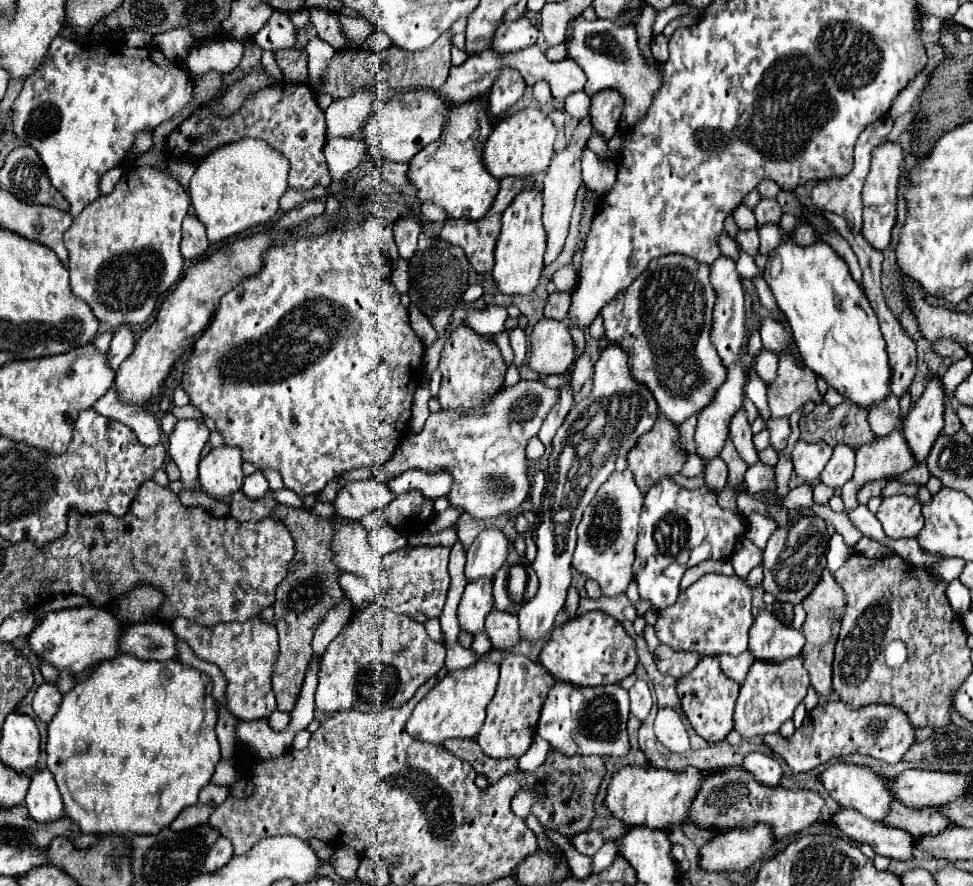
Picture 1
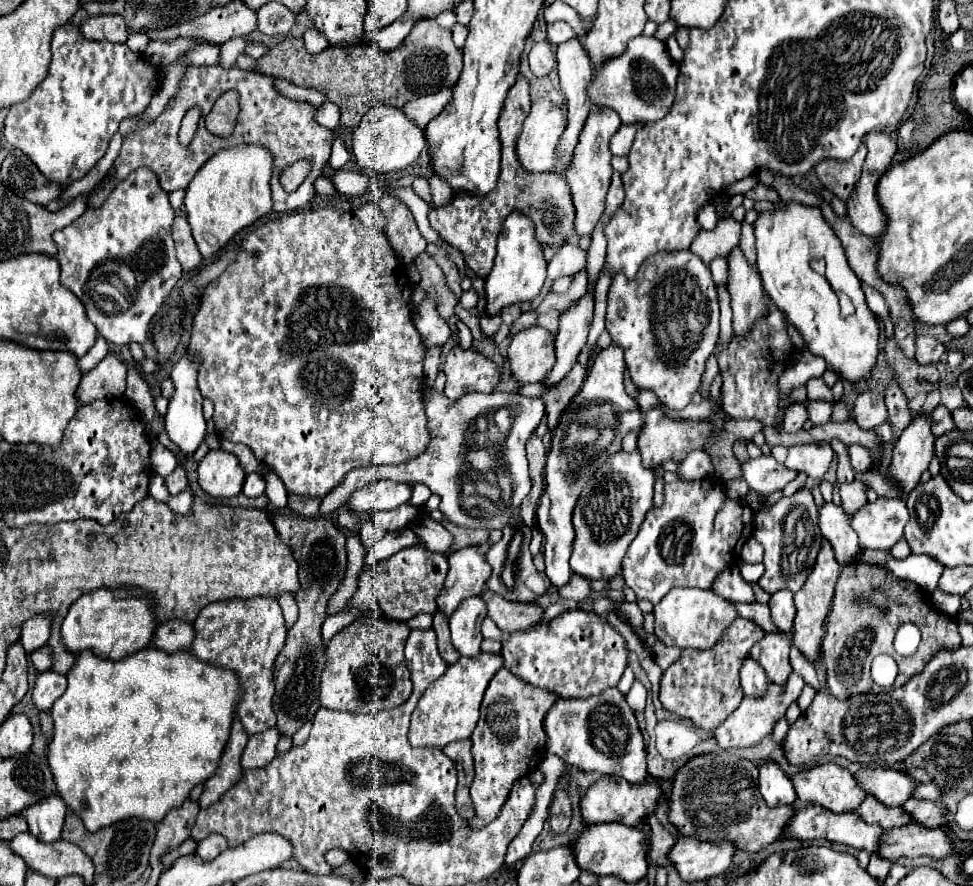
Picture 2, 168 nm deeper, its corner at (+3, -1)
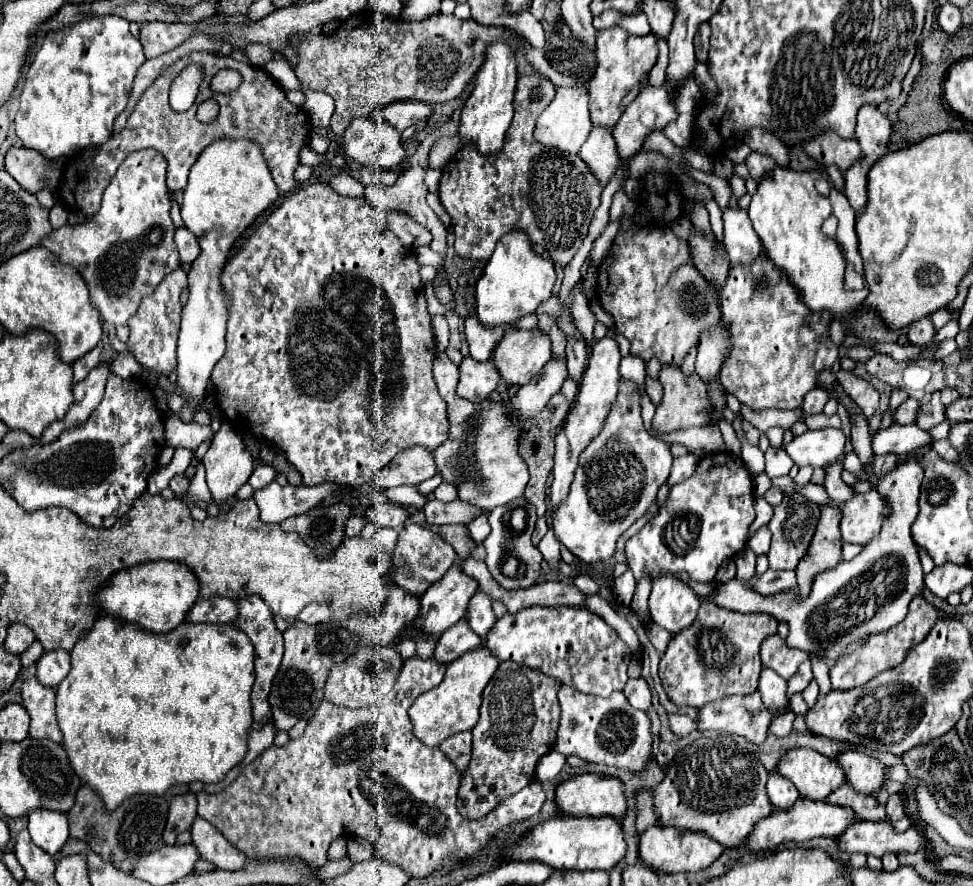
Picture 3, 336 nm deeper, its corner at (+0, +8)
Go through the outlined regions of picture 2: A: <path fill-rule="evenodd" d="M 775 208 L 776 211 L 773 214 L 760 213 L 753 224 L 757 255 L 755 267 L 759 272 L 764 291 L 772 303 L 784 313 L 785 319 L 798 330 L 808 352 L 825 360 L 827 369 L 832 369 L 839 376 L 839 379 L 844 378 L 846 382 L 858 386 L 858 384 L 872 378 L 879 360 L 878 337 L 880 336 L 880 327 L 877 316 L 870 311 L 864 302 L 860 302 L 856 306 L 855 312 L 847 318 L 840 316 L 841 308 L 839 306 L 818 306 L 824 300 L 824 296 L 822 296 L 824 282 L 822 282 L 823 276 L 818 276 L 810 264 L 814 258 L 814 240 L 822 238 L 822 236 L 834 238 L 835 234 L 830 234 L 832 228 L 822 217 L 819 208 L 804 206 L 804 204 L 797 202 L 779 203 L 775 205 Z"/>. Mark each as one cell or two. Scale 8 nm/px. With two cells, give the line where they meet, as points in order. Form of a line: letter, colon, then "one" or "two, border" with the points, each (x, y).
A: one

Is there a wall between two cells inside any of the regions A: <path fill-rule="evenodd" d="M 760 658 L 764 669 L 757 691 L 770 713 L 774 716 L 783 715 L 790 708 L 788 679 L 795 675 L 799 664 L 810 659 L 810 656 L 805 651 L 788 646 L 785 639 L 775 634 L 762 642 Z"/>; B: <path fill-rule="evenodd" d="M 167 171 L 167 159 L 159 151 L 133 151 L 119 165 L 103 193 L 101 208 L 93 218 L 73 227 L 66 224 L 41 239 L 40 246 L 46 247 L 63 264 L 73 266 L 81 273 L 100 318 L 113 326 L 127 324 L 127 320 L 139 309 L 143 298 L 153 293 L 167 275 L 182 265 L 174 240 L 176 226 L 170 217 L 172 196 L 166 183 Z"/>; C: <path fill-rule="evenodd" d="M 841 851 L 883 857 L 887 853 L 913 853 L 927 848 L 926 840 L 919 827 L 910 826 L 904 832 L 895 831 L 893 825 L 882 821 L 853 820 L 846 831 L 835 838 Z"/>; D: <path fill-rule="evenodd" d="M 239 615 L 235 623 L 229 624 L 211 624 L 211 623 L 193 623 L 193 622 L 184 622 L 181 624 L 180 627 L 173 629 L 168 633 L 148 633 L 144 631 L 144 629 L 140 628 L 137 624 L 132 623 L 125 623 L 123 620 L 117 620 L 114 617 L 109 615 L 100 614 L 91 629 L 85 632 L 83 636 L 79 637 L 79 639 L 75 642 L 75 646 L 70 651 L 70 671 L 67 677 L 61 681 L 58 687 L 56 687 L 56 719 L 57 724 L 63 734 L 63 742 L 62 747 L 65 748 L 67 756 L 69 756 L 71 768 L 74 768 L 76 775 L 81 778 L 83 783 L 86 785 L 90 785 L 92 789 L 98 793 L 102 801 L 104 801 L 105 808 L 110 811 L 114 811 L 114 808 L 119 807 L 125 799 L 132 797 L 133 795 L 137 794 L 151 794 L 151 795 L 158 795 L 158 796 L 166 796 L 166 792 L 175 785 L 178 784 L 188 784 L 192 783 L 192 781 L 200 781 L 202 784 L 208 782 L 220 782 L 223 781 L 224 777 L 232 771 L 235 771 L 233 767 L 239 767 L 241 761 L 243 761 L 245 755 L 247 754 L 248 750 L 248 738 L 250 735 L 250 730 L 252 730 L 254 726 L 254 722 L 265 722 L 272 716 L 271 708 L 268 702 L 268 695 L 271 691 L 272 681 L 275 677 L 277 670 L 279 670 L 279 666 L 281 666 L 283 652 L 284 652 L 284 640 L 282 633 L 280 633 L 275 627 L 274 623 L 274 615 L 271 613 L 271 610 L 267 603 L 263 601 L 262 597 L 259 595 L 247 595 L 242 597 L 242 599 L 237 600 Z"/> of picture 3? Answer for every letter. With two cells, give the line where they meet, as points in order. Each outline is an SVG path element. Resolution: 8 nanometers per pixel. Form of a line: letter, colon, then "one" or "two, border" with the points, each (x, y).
A: two, border (764, 667), (771, 668), (787, 680)
B: one
C: one
D: two, border (233, 624), (248, 636), (251, 643), (255, 677), (250, 700), (254, 721)

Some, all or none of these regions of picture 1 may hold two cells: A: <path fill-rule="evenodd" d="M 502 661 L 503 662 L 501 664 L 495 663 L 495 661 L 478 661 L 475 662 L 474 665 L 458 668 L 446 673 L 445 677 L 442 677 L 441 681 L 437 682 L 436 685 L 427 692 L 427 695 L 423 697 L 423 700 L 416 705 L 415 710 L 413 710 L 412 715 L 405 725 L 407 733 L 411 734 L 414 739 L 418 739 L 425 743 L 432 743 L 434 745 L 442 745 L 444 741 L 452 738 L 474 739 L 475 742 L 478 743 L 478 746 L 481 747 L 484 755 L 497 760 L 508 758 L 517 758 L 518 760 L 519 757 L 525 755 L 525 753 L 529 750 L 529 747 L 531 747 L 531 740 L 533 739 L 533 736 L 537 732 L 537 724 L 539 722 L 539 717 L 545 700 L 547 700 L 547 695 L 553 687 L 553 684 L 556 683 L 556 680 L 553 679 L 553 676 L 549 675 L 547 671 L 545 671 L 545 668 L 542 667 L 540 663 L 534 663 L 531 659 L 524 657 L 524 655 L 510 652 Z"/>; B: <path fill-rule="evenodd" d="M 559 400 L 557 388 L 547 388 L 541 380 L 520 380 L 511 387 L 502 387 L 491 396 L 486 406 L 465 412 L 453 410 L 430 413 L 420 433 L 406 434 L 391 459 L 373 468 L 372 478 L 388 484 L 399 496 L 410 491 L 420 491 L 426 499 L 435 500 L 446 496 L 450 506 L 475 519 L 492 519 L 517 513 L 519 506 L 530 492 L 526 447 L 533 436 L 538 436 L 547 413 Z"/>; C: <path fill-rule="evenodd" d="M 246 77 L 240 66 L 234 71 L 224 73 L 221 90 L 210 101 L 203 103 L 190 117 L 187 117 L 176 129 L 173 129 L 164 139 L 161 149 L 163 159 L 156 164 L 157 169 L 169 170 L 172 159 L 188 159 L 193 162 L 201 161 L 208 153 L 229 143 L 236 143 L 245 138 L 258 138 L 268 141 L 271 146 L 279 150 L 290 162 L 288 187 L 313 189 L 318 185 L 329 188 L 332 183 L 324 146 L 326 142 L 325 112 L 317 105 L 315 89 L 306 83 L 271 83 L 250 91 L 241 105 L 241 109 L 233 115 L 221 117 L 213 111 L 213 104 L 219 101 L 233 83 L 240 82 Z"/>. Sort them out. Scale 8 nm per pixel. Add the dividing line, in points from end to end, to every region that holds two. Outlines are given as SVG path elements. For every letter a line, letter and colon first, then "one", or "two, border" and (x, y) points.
A: two, border (500, 664), (498, 679), (492, 697), (486, 705), (482, 726), (474, 738)
B: two, border (388, 483), (394, 476), (411, 468), (429, 472), (442, 469), (451, 478), (446, 496)
C: one

